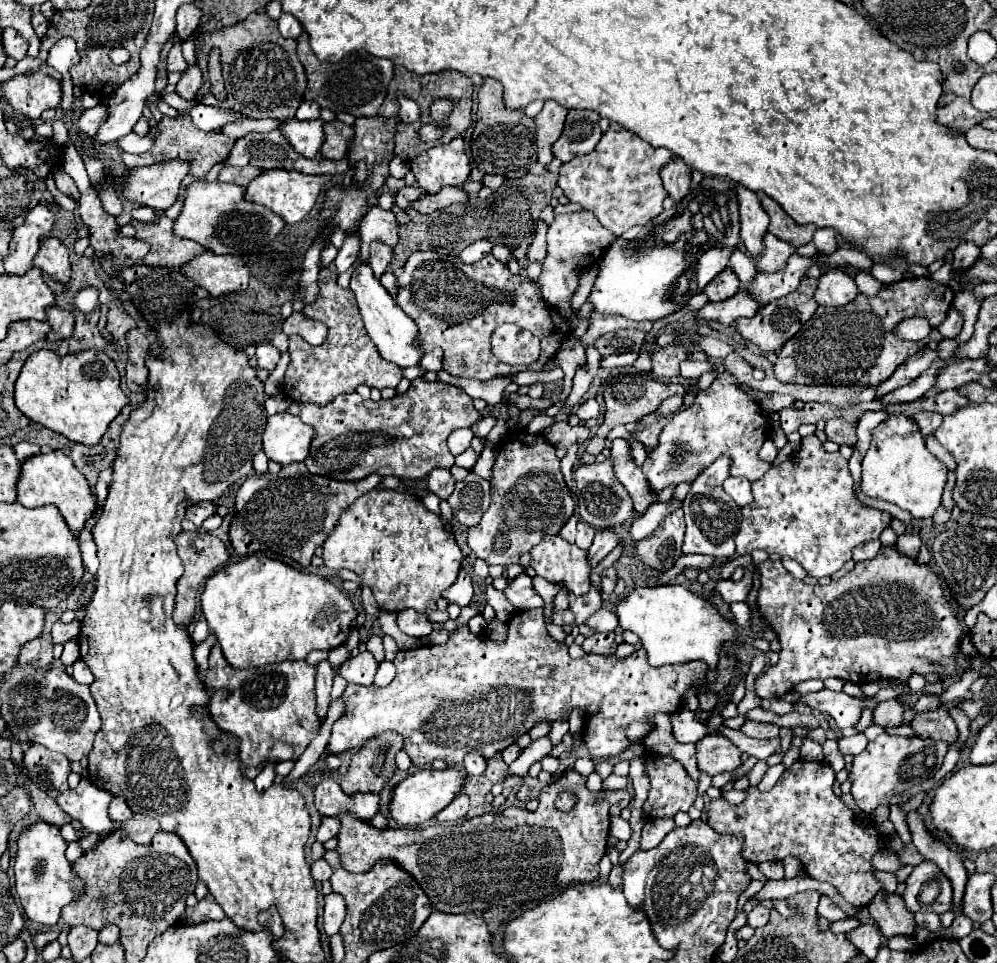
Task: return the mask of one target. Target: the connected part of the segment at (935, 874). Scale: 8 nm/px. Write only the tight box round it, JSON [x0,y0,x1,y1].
[902,862,952,914]

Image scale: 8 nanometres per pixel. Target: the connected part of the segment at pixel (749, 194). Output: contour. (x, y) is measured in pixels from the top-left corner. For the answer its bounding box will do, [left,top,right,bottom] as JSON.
[736,184,770,256]

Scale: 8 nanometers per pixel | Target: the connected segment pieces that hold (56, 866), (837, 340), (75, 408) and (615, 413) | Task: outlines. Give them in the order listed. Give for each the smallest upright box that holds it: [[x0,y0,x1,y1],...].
[[14,822,84,926],[774,278,954,386],[16,350,128,446],[586,374,686,456]]

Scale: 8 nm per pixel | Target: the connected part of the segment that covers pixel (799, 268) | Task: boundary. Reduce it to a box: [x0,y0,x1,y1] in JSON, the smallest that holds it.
[744,254,820,304]

